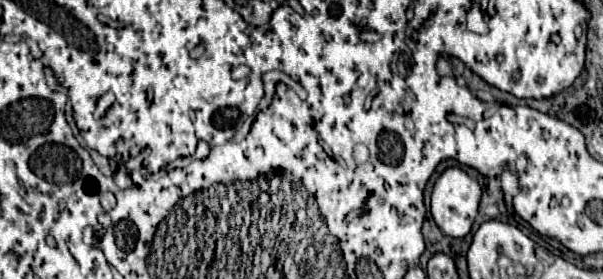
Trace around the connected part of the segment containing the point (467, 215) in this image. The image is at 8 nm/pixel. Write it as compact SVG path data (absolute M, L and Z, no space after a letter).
M451 167L441 173L441 177L435 181L433 193L431 193L431 217L435 219L437 227L449 235L449 237L465 237L471 231L473 219L477 217L481 199L481 187L477 181L473 181L465 171L459 167Z

